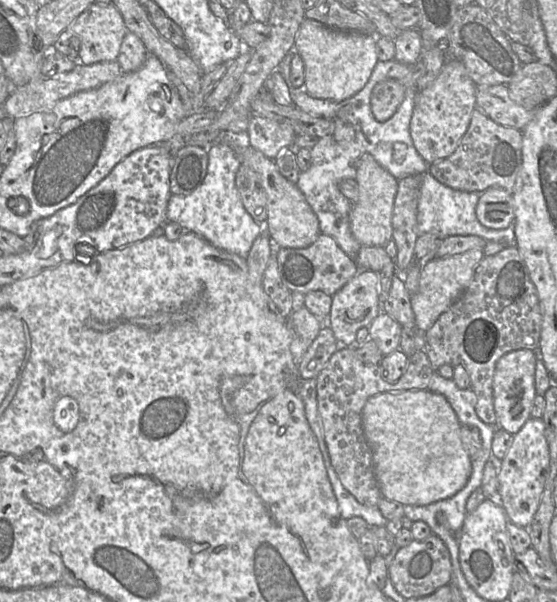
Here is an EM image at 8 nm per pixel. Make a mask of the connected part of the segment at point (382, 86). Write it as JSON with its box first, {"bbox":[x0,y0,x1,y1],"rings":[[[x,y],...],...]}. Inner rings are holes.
{"bbox":[370,79,405,122],"rings":[[[387,79],[378,83],[371,93],[370,105],[378,122],[389,120],[405,98],[405,86],[398,80]]]}

